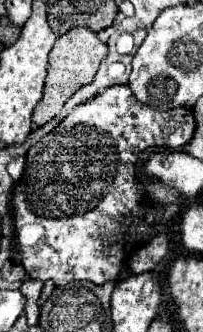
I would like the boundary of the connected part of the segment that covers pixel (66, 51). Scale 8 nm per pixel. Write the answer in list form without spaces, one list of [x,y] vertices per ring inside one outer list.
[[[74,27],[68,33],[64,33],[62,37],[56,39],[52,51],[50,51],[50,69],[48,69],[48,77],[46,77],[46,87],[44,87],[44,97],[42,101],[36,105],[34,113],[32,113],[32,121],[36,125],[44,125],[50,119],[54,119],[56,115],[60,115],[64,103],[84,85],[94,81],[94,75],[98,71],[100,61],[108,55],[108,45],[102,43],[98,39],[98,35],[86,27]]]

